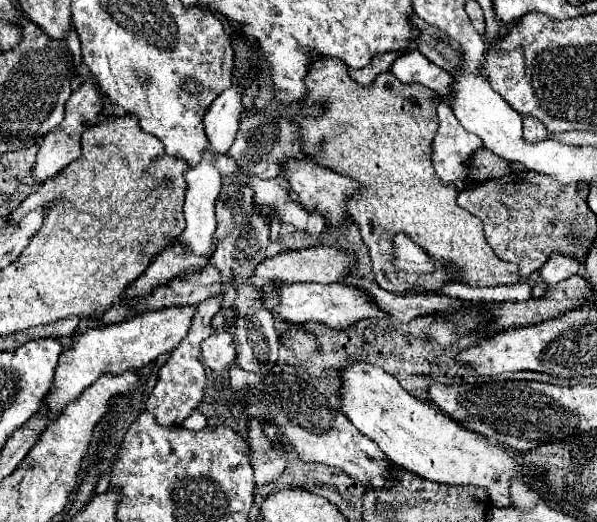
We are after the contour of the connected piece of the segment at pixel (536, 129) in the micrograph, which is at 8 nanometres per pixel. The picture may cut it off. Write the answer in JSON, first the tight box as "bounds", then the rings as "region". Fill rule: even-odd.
{"bounds":[523,116,547,142],"region":[[[525,116],[523,118],[523,138],[529,142],[543,140],[543,138],[547,138],[547,128],[539,120],[535,120],[533,116]]]}

